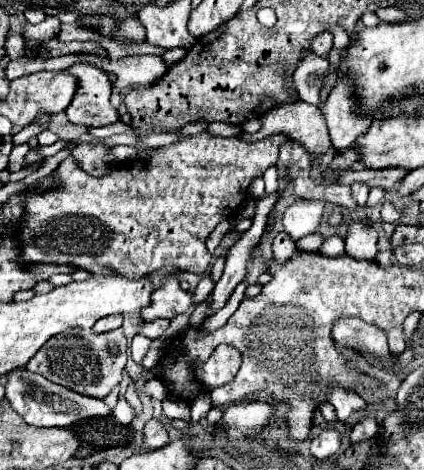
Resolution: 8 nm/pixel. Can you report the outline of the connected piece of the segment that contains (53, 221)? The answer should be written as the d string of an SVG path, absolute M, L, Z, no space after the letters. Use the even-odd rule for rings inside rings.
M202 131L198 135L192 137L182 137L178 143L166 145L166 147L158 147L152 151L152 155L148 159L134 159L130 163L120 163L112 173L102 175L102 177L94 177L90 173L86 173L76 159L70 155L66 157L58 169L52 171L52 181L54 185L48 191L40 191L40 193L26 193L26 201L24 201L24 217L18 223L18 243L20 247L20 257L24 265L30 263L56 263L56 265L74 265L74 267L82 267L88 273L100 273L106 275L110 271L128 275L128 277L140 277L140 275L148 275L152 271L158 269L180 269L180 271L192 271L192 273L206 273L206 267L212 259L208 247L206 247L206 239L208 235L214 231L214 227L224 219L224 217L236 217L242 203L248 197L248 185L252 183L252 179L260 177L268 167L276 165L278 161L278 153L280 153L280 145L292 141L286 133L276 133L258 141L244 141L240 137L220 137L220 135L212 135L208 131Z

